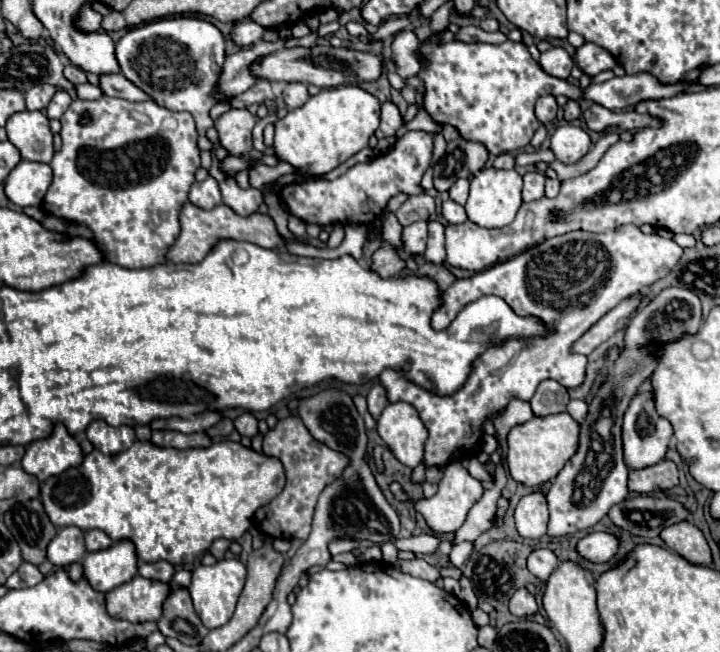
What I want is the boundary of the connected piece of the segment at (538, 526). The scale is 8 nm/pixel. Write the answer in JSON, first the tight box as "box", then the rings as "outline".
{"box":[514,492,548,538],"outline":[[[532,492],[524,498],[520,498],[516,510],[514,510],[514,520],[516,520],[516,530],[524,538],[540,538],[546,534],[546,522],[548,522],[548,506],[546,498],[542,492]]]}

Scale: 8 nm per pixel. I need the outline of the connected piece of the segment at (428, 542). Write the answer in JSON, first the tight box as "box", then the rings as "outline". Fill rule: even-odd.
{"box":[394,534,440,556],"outline":[[[420,534],[420,536],[410,536],[410,538],[396,538],[394,544],[398,550],[410,550],[418,556],[426,556],[426,554],[436,552],[440,542],[434,534]]]}

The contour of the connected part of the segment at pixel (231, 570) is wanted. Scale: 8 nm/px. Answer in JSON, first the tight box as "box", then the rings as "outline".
{"box":[190,558,246,630],"outline":[[[236,558],[220,560],[214,566],[202,566],[200,564],[192,570],[190,596],[192,596],[192,602],[194,602],[194,610],[196,610],[196,614],[200,616],[202,624],[206,628],[212,630],[212,628],[224,626],[232,618],[238,596],[244,588],[244,578],[246,578],[246,566]]]}

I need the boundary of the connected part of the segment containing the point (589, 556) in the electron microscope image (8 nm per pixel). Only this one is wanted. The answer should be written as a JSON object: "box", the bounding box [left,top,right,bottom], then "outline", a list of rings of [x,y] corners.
{"box":[576,532,620,564],"outline":[[[590,532],[578,540],[576,552],[594,564],[602,564],[602,562],[610,562],[618,554],[618,546],[620,542],[614,534]]]}

